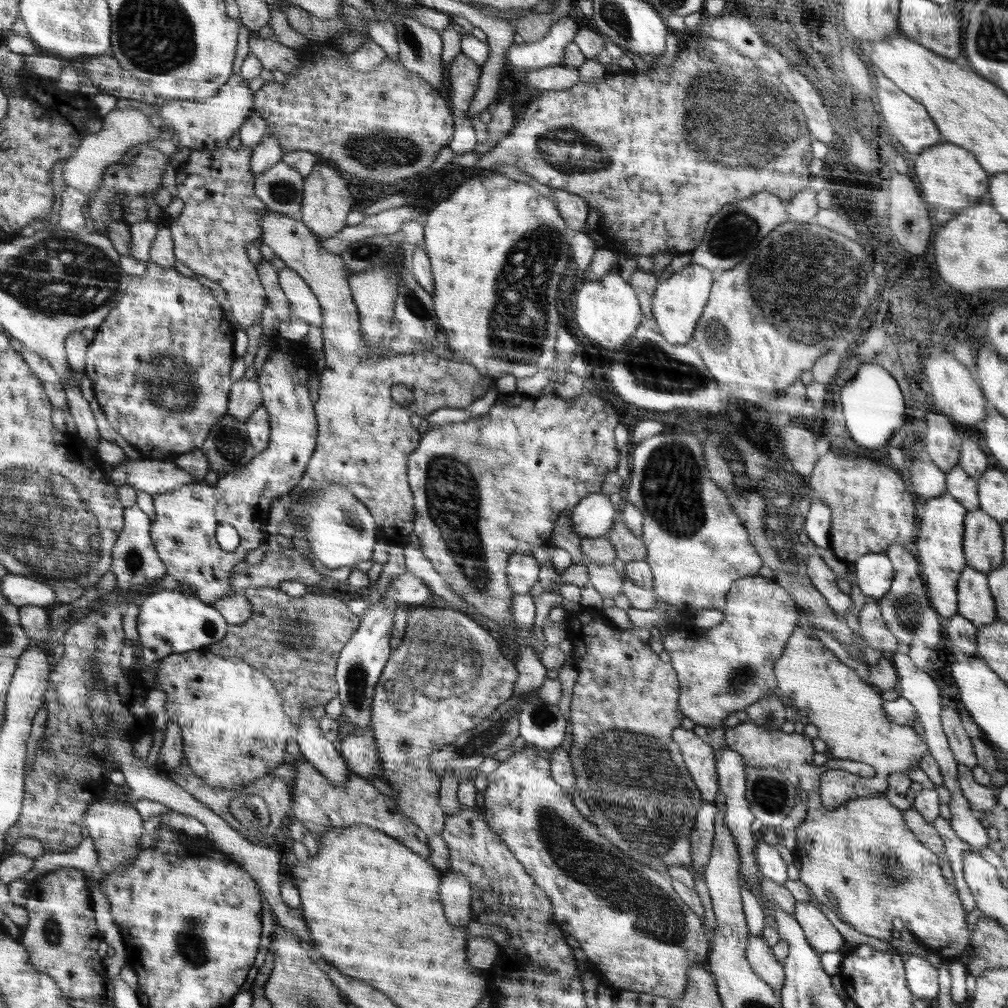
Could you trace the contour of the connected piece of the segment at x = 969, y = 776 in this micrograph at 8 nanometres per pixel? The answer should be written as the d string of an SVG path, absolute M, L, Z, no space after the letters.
M958 763L957 773L963 795L968 799L969 805L973 808L974 812L998 812L996 808L999 807L995 789L978 784L973 779L972 769L965 767L963 764Z

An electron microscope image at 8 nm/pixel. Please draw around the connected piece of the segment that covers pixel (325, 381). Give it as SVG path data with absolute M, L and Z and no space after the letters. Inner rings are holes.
M268 211L261 218L262 240L274 254L284 261L284 264L299 273L310 288L317 293L321 303L323 332L323 352L325 366L320 373L320 388L318 401L313 404L317 420L317 448L306 468L305 476L298 486L288 493L291 502L297 502L305 496L308 490L317 486L339 484L349 490L375 518L378 533L386 540L393 536L407 536L413 532L415 510L413 492L408 482L408 458L420 443L420 433L411 423L412 416L421 418L434 413L440 408L466 408L488 393L494 380L485 377L478 369L466 361L447 360L431 352L418 350L415 353L394 355L387 351L387 343L367 345L356 303L354 302L349 277L344 268L345 262L341 256L328 252L316 236L302 221L298 221L277 213ZM394 385L407 386L414 392L414 405L411 408L400 408L391 396Z

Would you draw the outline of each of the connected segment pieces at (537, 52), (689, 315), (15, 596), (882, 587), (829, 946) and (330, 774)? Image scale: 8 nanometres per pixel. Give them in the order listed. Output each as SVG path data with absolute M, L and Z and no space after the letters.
M571 17L562 18L555 22L548 34L538 42L513 42L512 47L508 47L508 53L504 55L504 62L515 67L514 70L533 71L542 67L567 66L564 60L565 46L573 42L576 33L584 25L578 24Z
M691 262L680 272L676 272L674 277L667 280L661 280L660 277L657 277L658 284L652 297L652 314L656 324L658 324L659 333L670 344L687 344L693 337L697 320L708 302L715 275L716 273L710 269Z
M27 573L2 577L2 592L14 606L42 605L50 609L57 604L52 586L34 580Z
M869 553L854 563L856 582L865 596L882 598L889 590L894 578L894 567L884 553Z
M797 902L793 916L804 931L810 947L819 953L840 951L845 940L818 907Z
M303 708L297 722L296 742L304 758L334 786L344 786L349 777L349 767L338 751L337 743L322 735L311 708Z

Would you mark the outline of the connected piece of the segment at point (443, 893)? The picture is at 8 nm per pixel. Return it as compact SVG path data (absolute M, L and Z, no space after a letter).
M445 872L438 894L440 902L444 904L446 920L452 926L467 926L472 919L470 911L472 889L468 878L460 873Z

